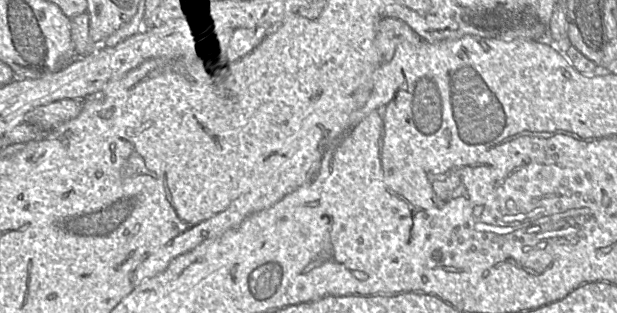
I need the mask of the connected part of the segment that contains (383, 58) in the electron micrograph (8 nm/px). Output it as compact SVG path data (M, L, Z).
M383 18L376 26L374 44L381 64L391 61L402 42L419 43L421 39L405 22L395 18Z

